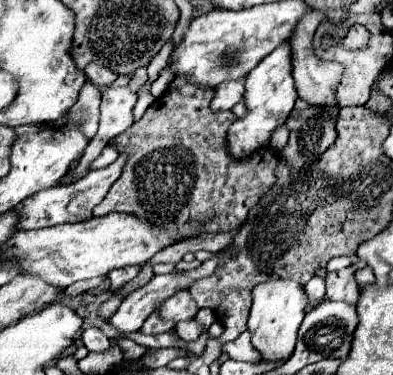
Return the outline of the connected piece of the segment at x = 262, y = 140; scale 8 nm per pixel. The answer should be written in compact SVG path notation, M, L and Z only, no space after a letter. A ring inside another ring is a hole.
M289 39L279 45L279 49L271 51L249 75L245 83L245 97L243 103L247 105L249 113L243 119L237 119L227 133L227 147L229 153L237 159L247 157L247 153L253 153L255 149L269 143L271 133L277 125L281 125L287 115L293 109L293 103L297 99L297 89L291 77L291 43Z

